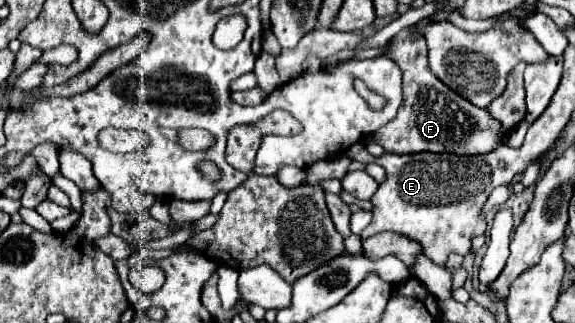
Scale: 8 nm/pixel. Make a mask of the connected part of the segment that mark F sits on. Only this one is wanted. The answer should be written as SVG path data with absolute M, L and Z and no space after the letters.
M424 17L414 27L400 31L388 45L384 53L394 61L402 71L402 89L404 99L398 109L398 115L384 127L380 127L370 141L382 145L392 153L458 153L458 155L482 155L494 151L502 139L498 135L500 123L492 119L486 109L474 107L470 101L460 97L456 91L446 87L428 65L428 47L424 41L424 29L432 25L432 17Z

